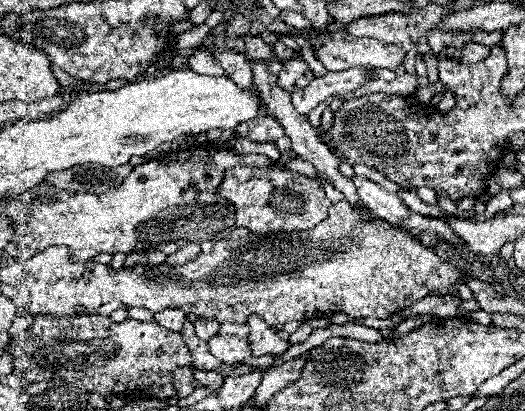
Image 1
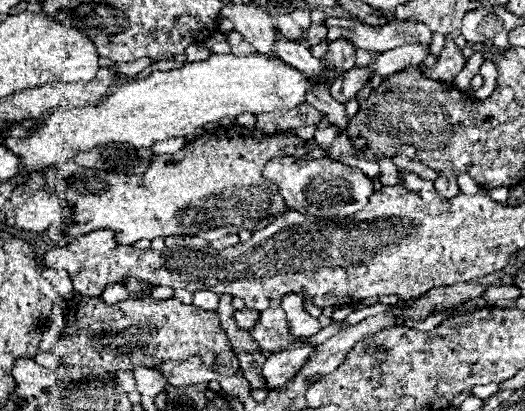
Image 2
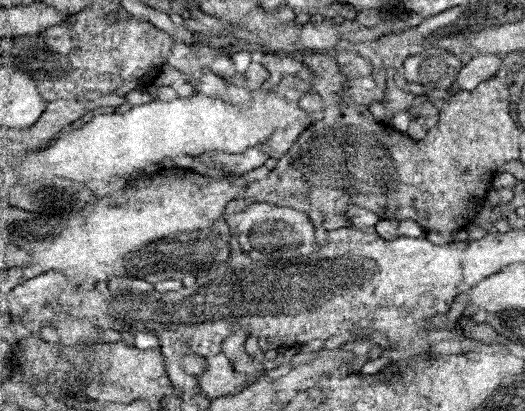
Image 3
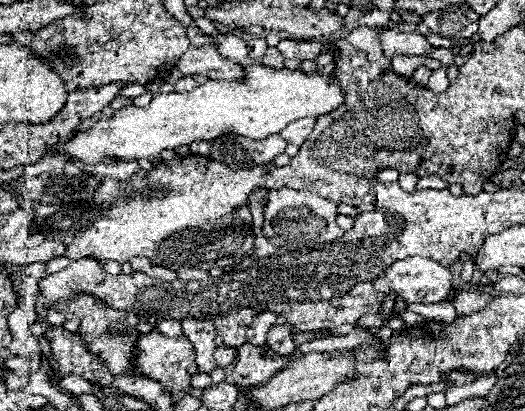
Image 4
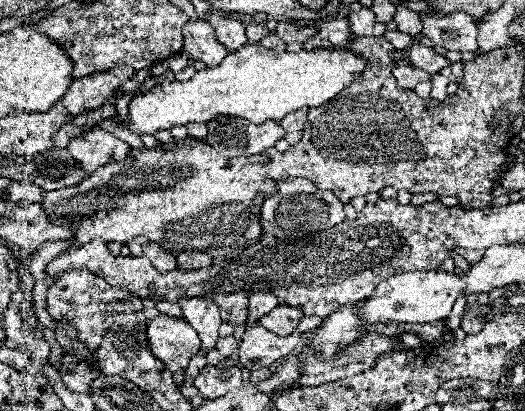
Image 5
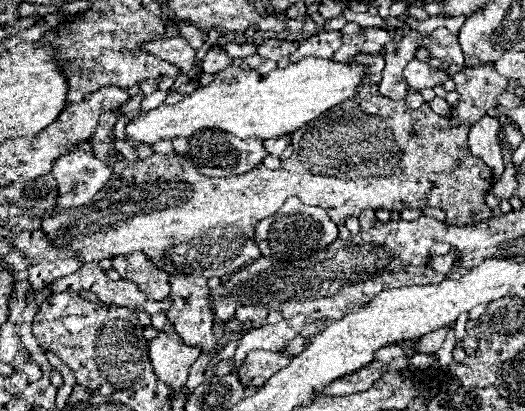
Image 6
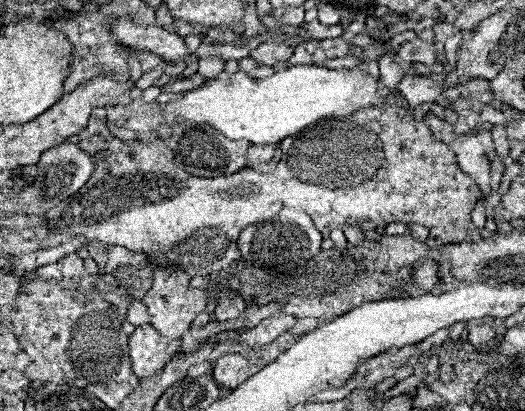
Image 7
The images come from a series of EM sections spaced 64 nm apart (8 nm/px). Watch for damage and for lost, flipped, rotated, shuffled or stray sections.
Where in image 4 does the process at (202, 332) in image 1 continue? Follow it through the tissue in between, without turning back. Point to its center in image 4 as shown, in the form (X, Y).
(225, 356)

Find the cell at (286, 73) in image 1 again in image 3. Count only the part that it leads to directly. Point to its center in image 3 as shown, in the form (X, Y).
(292, 90)

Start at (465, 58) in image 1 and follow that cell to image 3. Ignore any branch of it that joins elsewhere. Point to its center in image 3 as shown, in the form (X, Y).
(482, 68)

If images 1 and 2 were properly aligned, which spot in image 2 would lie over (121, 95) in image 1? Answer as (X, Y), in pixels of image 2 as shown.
(159, 80)

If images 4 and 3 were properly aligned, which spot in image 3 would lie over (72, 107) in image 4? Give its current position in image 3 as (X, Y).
(52, 115)

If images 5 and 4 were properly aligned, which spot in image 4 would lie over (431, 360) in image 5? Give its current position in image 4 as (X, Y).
(431, 346)

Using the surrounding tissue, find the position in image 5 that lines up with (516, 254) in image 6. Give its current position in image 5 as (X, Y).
(524, 244)

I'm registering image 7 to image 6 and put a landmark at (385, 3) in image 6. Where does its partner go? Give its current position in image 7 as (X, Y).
(384, 15)

